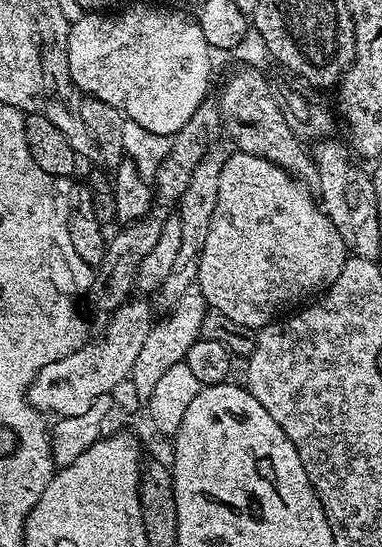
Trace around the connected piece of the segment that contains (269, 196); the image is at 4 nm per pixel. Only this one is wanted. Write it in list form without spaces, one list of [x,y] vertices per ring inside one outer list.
[[[233,150],[231,154],[232,156],[229,154],[225,158],[222,165],[222,178],[218,180],[218,201],[214,205],[214,217],[210,217],[210,233],[206,236],[206,249],[202,249],[202,257],[200,258],[198,273],[196,274],[196,283],[202,293],[202,297],[208,302],[211,310],[225,314],[226,317],[236,321],[239,325],[244,325],[251,329],[259,329],[266,326],[267,323],[273,322],[281,313],[287,312],[289,310],[287,307],[291,303],[298,302],[303,295],[313,294],[312,296],[315,296],[317,293],[323,292],[335,281],[338,273],[342,273],[342,265],[348,260],[350,252],[348,246],[342,241],[338,229],[334,229],[330,217],[324,214],[323,210],[318,206],[313,192],[311,195],[308,192],[311,190],[305,184],[293,179],[287,171],[278,169],[278,165],[274,165],[262,157],[254,157],[250,153],[242,153],[238,150]]]

